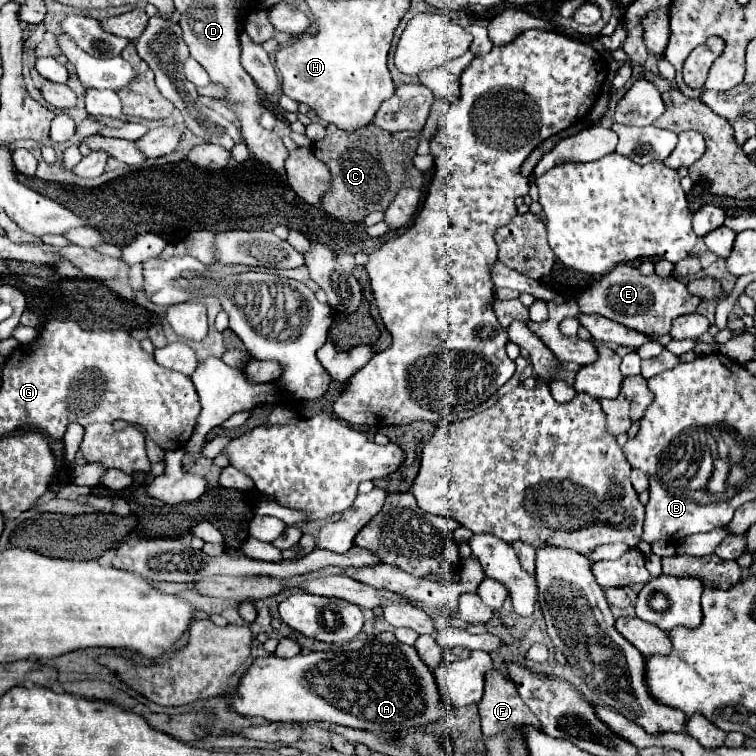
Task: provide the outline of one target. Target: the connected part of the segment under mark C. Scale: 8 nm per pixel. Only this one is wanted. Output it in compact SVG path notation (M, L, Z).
M328 125L326 127L326 137L322 141L314 143L314 155L324 161L330 167L332 173L332 185L334 191L328 193L322 199L322 209L342 221L342 223L350 223L350 221L362 221L368 213L372 211L386 211L386 207L392 203L392 199L396 197L396 193L402 187L422 187L422 173L414 167L412 159L416 155L416 147L418 147L418 139L408 139L408 141L394 141L390 137L388 131L382 129L374 129L374 127L364 127L358 133L348 133L338 129L336 125Z

